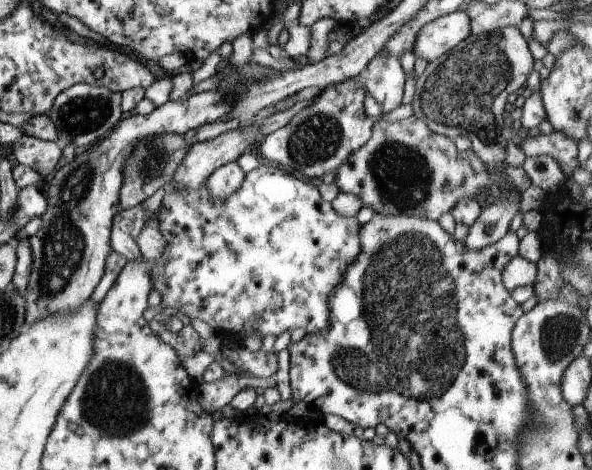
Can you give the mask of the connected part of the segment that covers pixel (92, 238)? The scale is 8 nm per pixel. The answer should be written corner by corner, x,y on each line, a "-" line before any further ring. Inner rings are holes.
212,90
194,94
184,101
167,101
148,115
134,113
124,115
106,138
95,141
92,147
88,147
81,155
74,157
70,163
62,165
54,175
51,175
52,179
47,181
46,211
41,215
40,228
36,233
26,237
31,251
31,264
28,285
22,295
25,301
24,326
32,325
43,317
50,317
54,312
76,313
82,307
82,303
88,301
90,293
102,277
105,260
112,252
109,237
113,215
120,210
118,193
122,185
122,163
134,149
134,145
146,141
152,135
162,133
182,135
188,129
196,129
201,125
225,119
232,109
232,103
234,103
232,95
226,97

